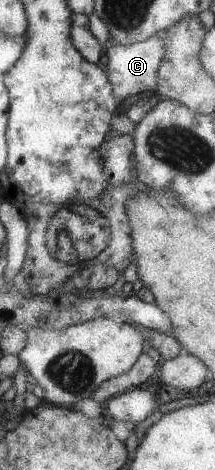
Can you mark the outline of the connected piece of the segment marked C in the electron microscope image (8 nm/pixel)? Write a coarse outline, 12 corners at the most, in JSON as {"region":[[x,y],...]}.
{"region":[[159,34],[106,50],[117,102],[158,92]]}

